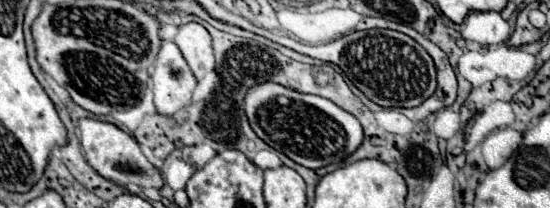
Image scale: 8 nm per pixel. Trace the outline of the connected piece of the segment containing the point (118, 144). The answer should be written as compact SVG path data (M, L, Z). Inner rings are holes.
M82 118L78 126L80 126L80 142L86 152L86 158L100 176L120 186L136 184L140 188L158 188L158 190L164 186L160 170L142 154L140 144L130 134L122 132L114 124L108 124L96 118Z

